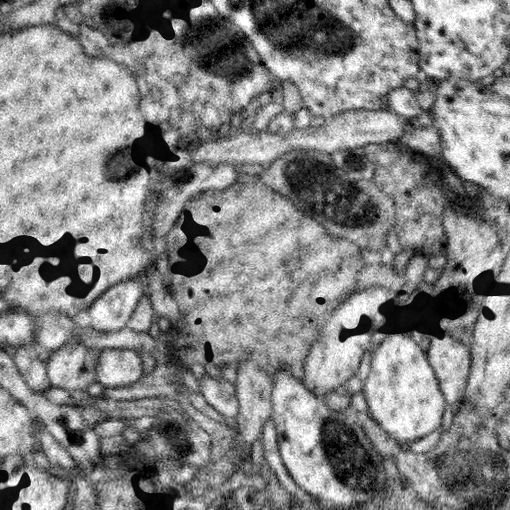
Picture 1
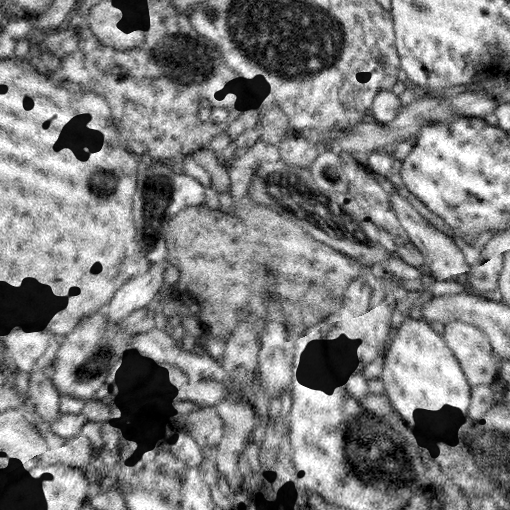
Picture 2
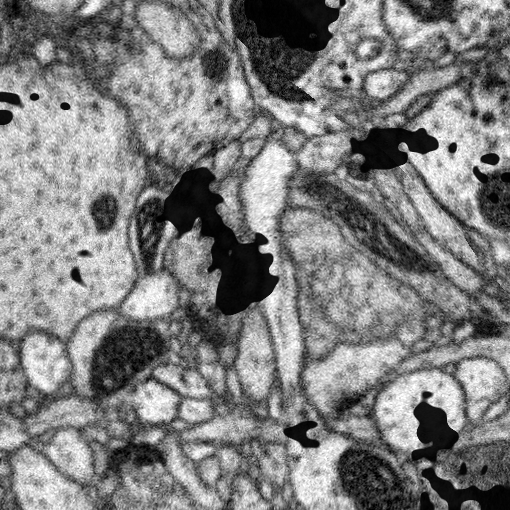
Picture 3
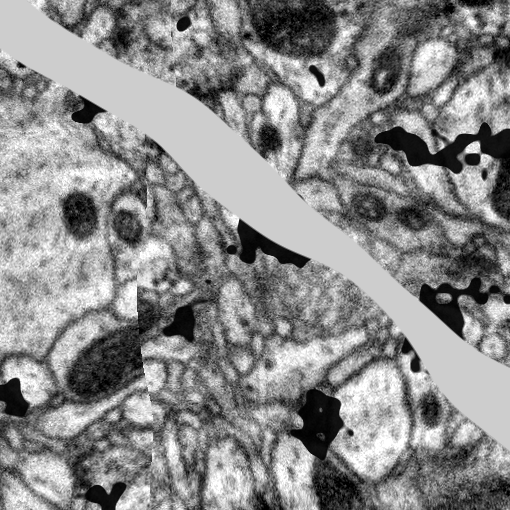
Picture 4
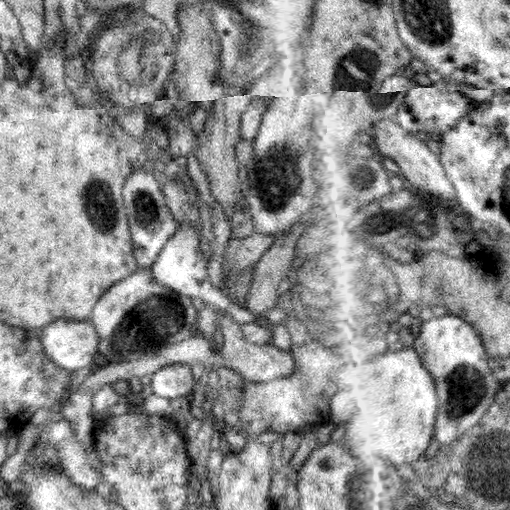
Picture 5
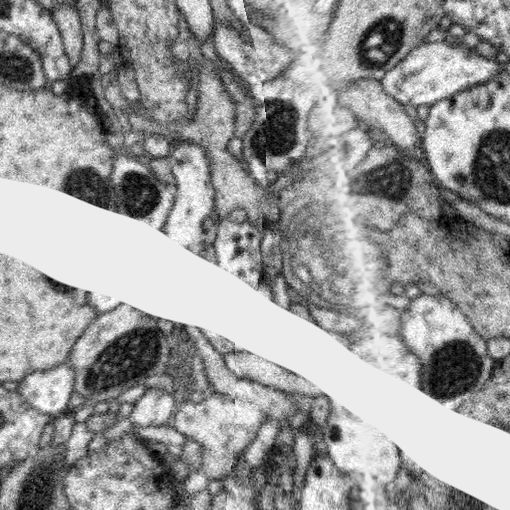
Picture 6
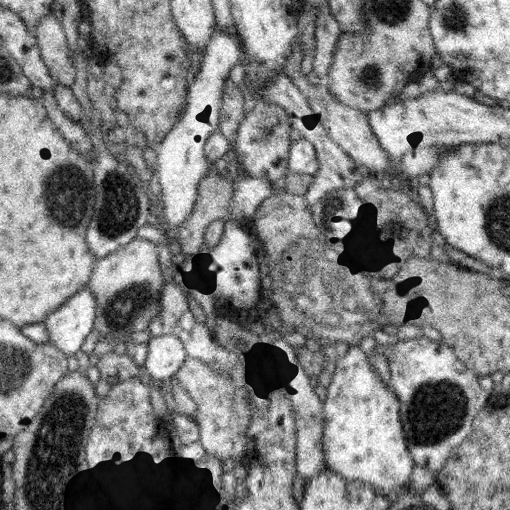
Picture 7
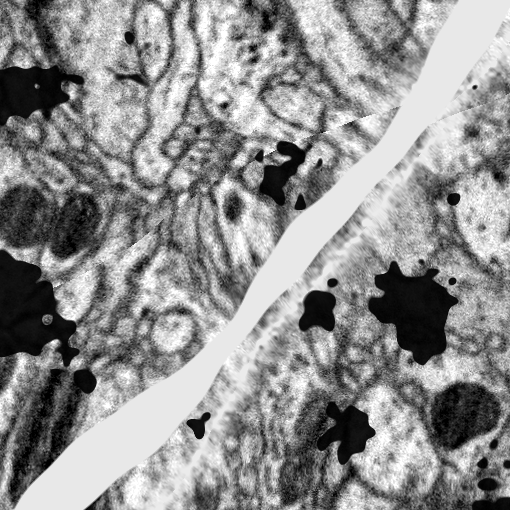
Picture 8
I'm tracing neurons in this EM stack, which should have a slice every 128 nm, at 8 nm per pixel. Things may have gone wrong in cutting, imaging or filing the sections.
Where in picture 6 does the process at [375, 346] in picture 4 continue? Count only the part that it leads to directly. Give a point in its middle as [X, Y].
[258, 367]

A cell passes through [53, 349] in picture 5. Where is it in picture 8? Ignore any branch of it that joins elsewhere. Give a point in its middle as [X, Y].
[76, 294]

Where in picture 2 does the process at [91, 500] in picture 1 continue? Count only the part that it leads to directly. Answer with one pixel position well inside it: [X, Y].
[110, 504]

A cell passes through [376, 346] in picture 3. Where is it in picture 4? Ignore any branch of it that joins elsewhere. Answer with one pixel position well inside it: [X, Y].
[289, 372]

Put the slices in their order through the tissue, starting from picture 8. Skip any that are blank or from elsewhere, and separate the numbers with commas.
8, 7, 6, 5, 4, 3, 2, 1

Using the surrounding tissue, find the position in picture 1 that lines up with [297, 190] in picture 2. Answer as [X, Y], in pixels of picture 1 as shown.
[319, 182]

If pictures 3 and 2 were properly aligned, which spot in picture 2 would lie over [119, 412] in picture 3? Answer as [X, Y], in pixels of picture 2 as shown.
[101, 387]

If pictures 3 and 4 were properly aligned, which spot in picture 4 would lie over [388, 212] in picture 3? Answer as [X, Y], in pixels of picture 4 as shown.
[386, 179]

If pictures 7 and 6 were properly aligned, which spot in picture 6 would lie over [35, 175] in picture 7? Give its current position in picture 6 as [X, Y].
[45, 180]

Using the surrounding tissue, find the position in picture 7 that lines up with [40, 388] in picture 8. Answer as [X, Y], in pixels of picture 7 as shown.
[52, 393]

